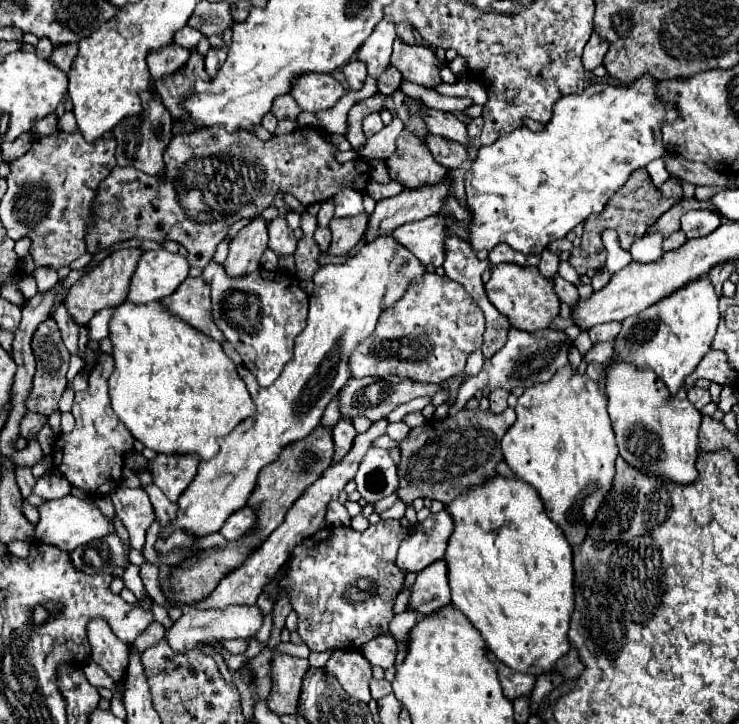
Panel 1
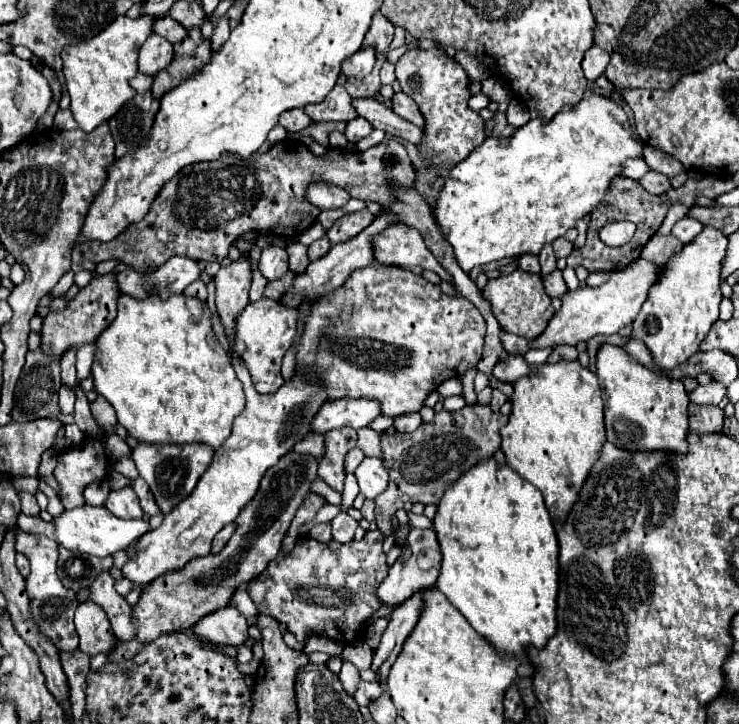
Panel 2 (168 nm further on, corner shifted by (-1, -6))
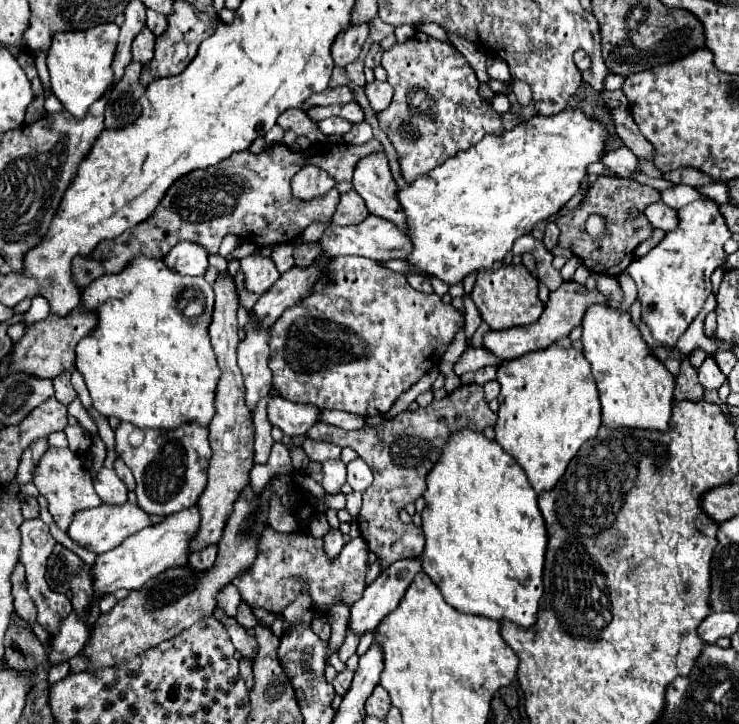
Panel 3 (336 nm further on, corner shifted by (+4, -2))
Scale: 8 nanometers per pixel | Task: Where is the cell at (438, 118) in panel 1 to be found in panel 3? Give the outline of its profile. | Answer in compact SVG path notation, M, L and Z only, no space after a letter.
M373 81L373 83L367 83L365 85L365 95L371 103L371 107L375 111L381 111L385 109L389 103L391 103L391 97L393 97L393 89L389 87L387 81Z

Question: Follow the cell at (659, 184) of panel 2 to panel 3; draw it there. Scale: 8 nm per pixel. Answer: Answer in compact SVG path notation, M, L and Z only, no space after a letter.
M627 147L605 151L605 155L601 155L599 161L617 177L629 177L633 171L637 171L637 157Z

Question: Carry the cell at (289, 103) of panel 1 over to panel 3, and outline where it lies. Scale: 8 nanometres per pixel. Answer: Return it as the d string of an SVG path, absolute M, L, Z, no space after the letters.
M289 109L289 111L281 113L279 119L277 119L277 125L281 129L291 129L293 133L307 137L311 143L325 141L325 135L321 133L317 121L309 119L309 115L305 111L301 111L301 109Z

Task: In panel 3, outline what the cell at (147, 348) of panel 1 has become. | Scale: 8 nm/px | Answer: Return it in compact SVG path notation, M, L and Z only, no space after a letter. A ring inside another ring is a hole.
M137 255L121 273L103 275L89 283L81 293L81 303L87 311L97 313L97 325L75 347L75 367L83 375L93 407L99 413L133 423L139 429L173 429L191 421L209 425L215 415L219 371L207 331L213 315L213 289L203 277L181 277L163 259ZM191 299L203 299L205 309L199 317L185 317L181 311L181 303Z

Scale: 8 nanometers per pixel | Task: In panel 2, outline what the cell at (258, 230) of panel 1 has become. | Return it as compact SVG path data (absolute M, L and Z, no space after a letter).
M242 253L240 259L222 267L216 273L214 281L216 281L216 307L218 307L222 325L226 329L228 341L230 345L234 345L234 339L232 339L234 317L238 317L242 307L246 307L250 281L252 281L252 267L248 261L248 253Z

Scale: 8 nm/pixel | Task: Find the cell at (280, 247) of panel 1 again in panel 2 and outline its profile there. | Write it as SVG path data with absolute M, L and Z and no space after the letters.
M268 245L262 249L262 257L258 263L258 269L268 281L280 279L288 271L288 253L284 247Z

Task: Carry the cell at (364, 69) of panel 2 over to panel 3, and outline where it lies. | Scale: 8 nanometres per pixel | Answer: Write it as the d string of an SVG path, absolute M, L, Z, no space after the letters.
M365 23L349 25L345 31L341 31L341 35L337 35L333 49L331 49L335 65L345 67L345 65L353 63L361 51L361 45L367 39L367 33L369 33L369 25L365 25Z

